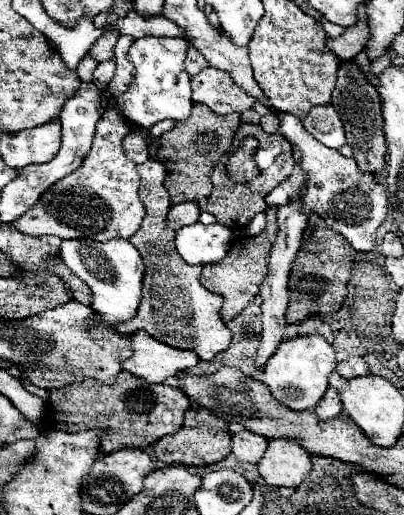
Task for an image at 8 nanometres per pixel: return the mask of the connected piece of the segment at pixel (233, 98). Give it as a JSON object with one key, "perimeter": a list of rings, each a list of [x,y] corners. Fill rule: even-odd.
{"perimeter":[[[206,67],[192,77],[192,101],[208,105],[216,115],[244,113],[256,103],[256,99],[240,89],[226,71],[214,67]]]}

